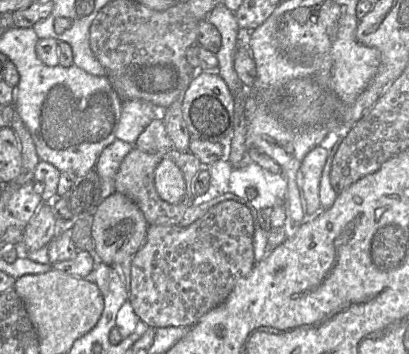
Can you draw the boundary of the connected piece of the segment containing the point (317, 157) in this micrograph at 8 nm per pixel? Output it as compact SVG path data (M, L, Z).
M316 146L304 157L298 171L298 186L303 208L306 203L307 218L315 216L322 209L319 186L328 154L329 151L326 147Z

